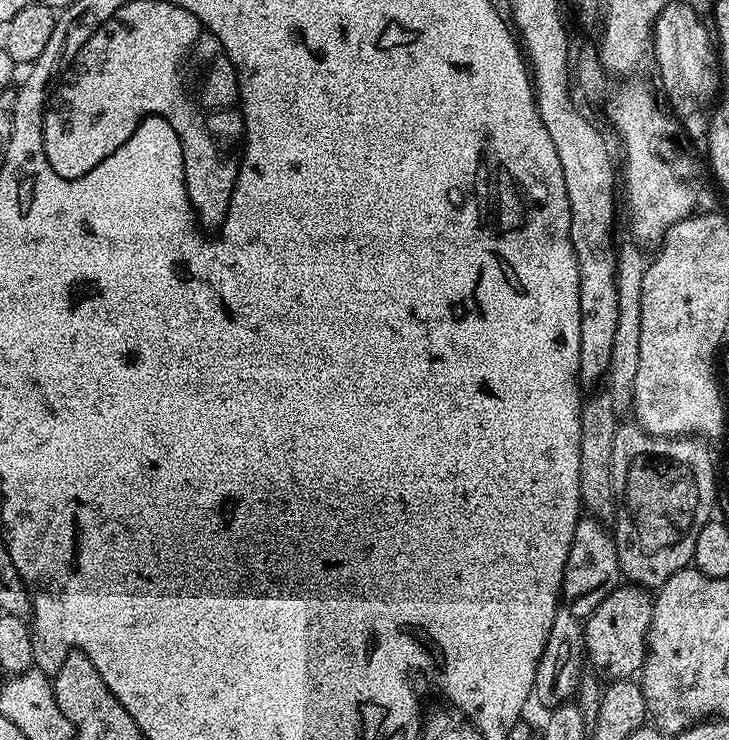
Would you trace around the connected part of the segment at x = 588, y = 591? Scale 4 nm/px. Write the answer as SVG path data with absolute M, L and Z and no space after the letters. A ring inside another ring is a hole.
M581 518L576 523L570 554L564 567L562 604L567 612L578 618L587 618L594 610L598 610L598 606L606 602L608 595L622 580L613 533L604 528L607 527L596 518Z

